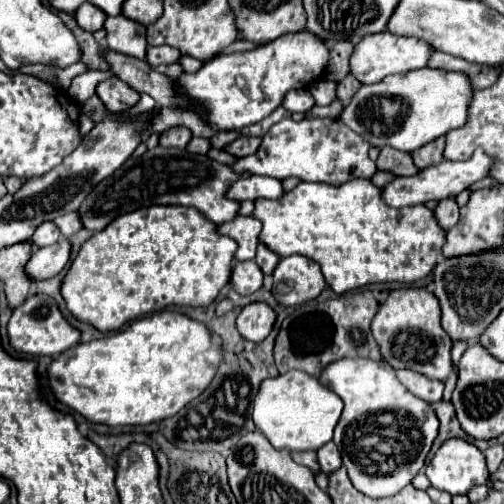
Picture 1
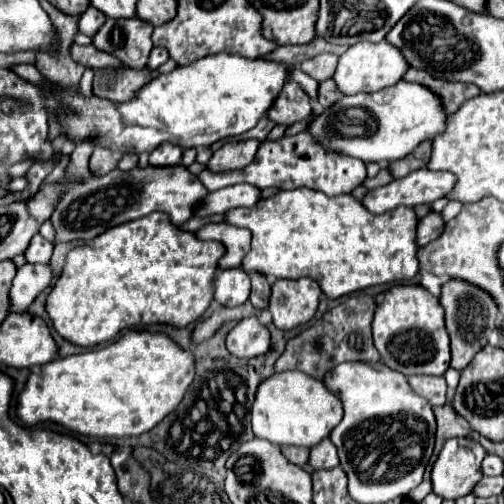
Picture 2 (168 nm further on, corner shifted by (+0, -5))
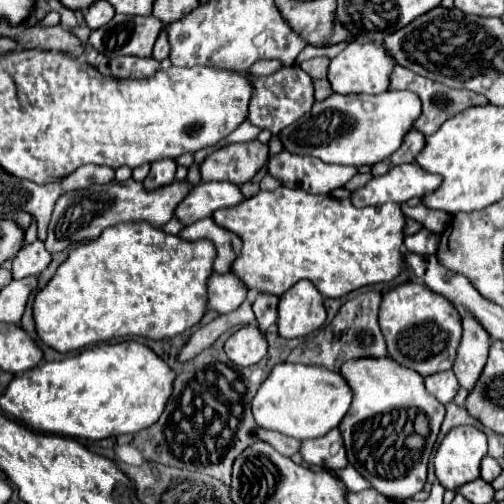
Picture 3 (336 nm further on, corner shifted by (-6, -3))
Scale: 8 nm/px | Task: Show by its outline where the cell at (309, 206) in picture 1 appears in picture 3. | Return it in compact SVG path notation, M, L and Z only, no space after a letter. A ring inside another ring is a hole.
M276 188L274 192L258 192L246 198L240 206L222 208L214 214L216 224L236 232L242 240L242 254L238 254L232 272L246 284L246 288L256 288L258 292L284 294L298 280L310 280L322 296L342 298L352 290L362 286L390 282L404 268L404 226L406 216L396 202L386 202L384 206L356 208L350 200L338 200L332 196L316 196L302 190Z

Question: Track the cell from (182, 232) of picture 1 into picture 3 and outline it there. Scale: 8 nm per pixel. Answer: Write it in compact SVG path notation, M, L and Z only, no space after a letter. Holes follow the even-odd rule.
M126 222L104 230L96 240L80 244L58 266L54 278L34 298L38 336L58 352L78 350L114 336L174 338L202 320L208 306L206 282L212 276L216 246L208 240L184 240L166 234L150 222Z

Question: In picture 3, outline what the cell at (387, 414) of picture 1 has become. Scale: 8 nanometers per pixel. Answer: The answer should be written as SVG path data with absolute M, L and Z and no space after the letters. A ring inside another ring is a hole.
M392 358L348 360L340 368L352 388L352 404L340 422L348 462L374 490L392 500L408 500L426 484L428 460L444 418L444 406L426 392L424 378Z

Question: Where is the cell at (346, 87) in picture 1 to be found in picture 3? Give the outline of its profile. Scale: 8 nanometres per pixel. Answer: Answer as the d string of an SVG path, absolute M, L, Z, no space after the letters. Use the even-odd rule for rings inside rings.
M314 80L314 98L316 98L316 102L320 102L320 100L324 100L324 98L328 98L330 94L334 94L334 90L332 90L332 86L330 86L330 82L328 80Z

